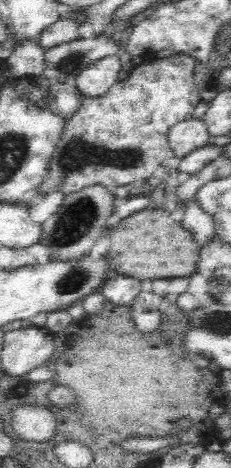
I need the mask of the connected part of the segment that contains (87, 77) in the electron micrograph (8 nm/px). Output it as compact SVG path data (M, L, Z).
M108 55L93 63L77 75L76 85L81 95L96 98L103 95L114 83L121 71L118 55Z

